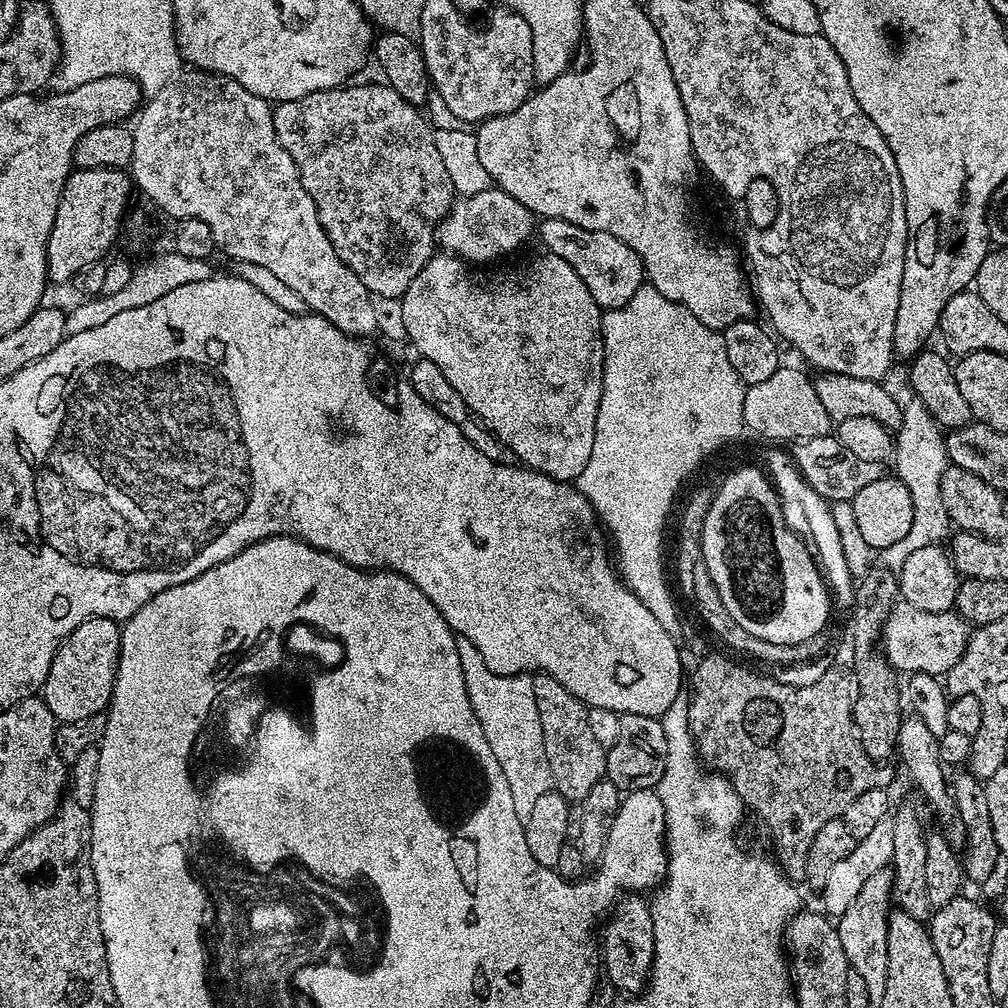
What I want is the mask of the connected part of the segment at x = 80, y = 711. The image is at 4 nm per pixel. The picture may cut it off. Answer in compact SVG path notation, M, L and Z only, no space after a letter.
M92 616L78 625L58 646L54 662L50 662L50 674L46 674L42 699L46 706L50 706L50 714L54 714L59 723L90 718L104 712L112 703L120 657L120 630L121 625L117 621L105 616Z

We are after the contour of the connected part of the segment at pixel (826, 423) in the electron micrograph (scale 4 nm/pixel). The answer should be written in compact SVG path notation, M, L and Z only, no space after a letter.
M782 366L766 382L749 384L744 390L744 426L750 433L757 432L760 436L765 436L768 442L782 442L778 440L809 440L815 436L826 436L833 431L834 422L826 414L826 409L822 406L822 401L818 399L818 390L813 377L807 376L804 372L799 372L796 368Z

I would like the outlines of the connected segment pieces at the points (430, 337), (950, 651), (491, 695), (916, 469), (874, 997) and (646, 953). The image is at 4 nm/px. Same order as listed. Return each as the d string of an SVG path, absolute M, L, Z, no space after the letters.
M433 254L418 270L418 278L410 282L406 294L399 302L402 306L402 319L405 326L407 343L417 348L419 355L425 360L434 362L446 374L450 386L462 394L462 402L466 402L469 413L481 420L492 433L500 439L501 445L517 456L519 463L535 472L546 474L561 482L574 482L586 470L586 462L590 462L590 450L594 447L594 422L598 422L598 402L602 402L602 374L604 373L604 339L600 318L602 309L594 302L590 290L586 290L586 282L574 274L574 266L563 258L551 254L543 254L537 260L516 268L513 272L492 272L483 276L483 271L473 270L459 256L451 254Z
M898 602L892 608L882 633L882 651L897 673L925 672L940 678L956 665L970 639L968 621L950 612L927 612Z
M457 636L456 645L470 706L474 706L478 722L482 722L482 734L486 734L486 742L490 742L490 750L494 750L502 774L506 774L510 794L514 797L514 814L518 814L520 820L530 818L536 799L553 787L550 762L546 762L546 745L542 742L542 721L538 719L538 705L534 702L532 676L494 674L468 639Z
M917 398L910 399L909 404L903 405L904 413L902 414L902 422L894 436L894 465L896 464L895 479L901 480L906 486L906 490L910 490L910 498L914 502L914 522L910 522L910 530L906 534L906 538L902 538L902 542L894 542L894 546L883 549L882 560L883 567L898 570L906 562L906 558L910 558L910 554L914 554L914 550L922 550L922 546L930 546L931 544L940 544L943 536L949 535L950 521L946 514L946 506L942 506L942 474L948 469L950 463L948 458L948 450L946 447L946 436L934 417L930 414L930 410L922 404Z
M891 867L878 870L862 886L858 898L846 910L846 914L838 918L836 929L838 938L842 938L842 950L846 950L848 967L857 972L866 982L866 991L870 994L870 1002L879 1006L882 994L886 994L886 970L890 970L890 953L886 947L888 937L888 916L894 910L892 898L892 870Z
M638 894L625 895L616 901L615 908L602 928L603 975L606 980L608 976L609 982L620 991L620 994L639 994L650 983L653 962L654 918L649 901Z

